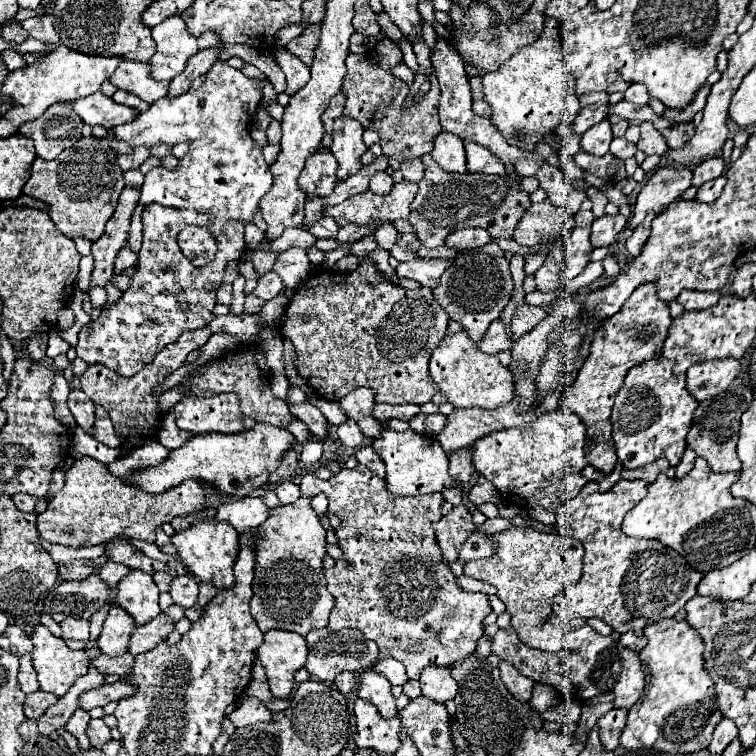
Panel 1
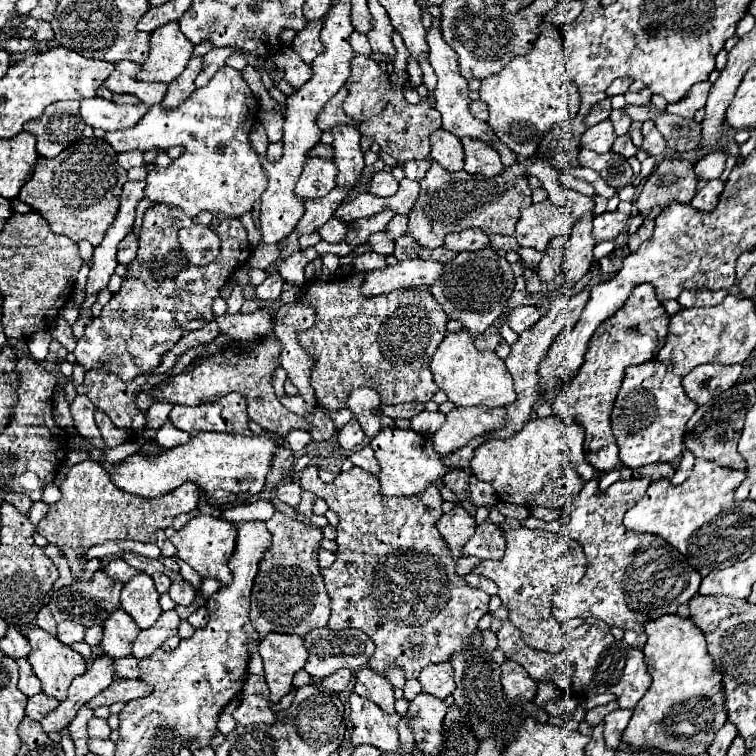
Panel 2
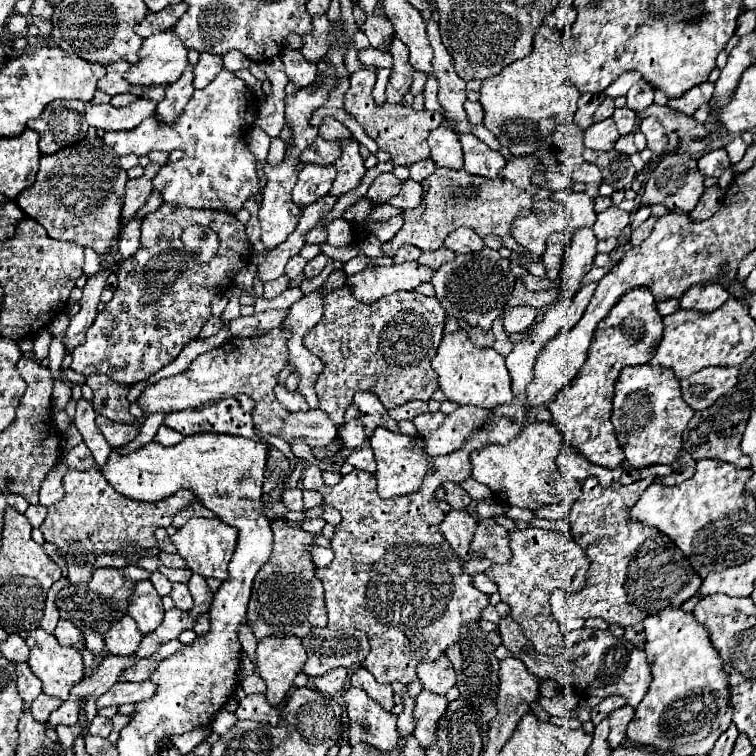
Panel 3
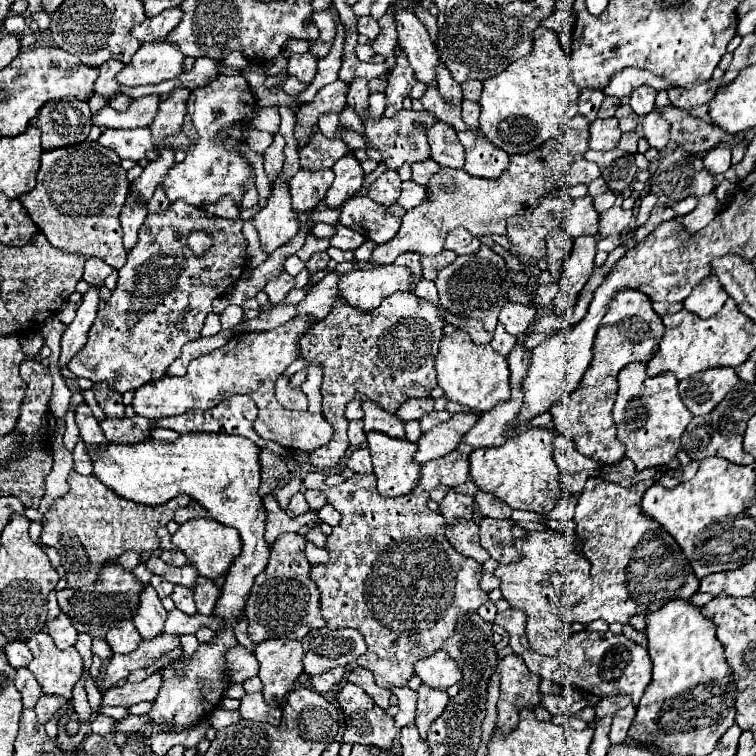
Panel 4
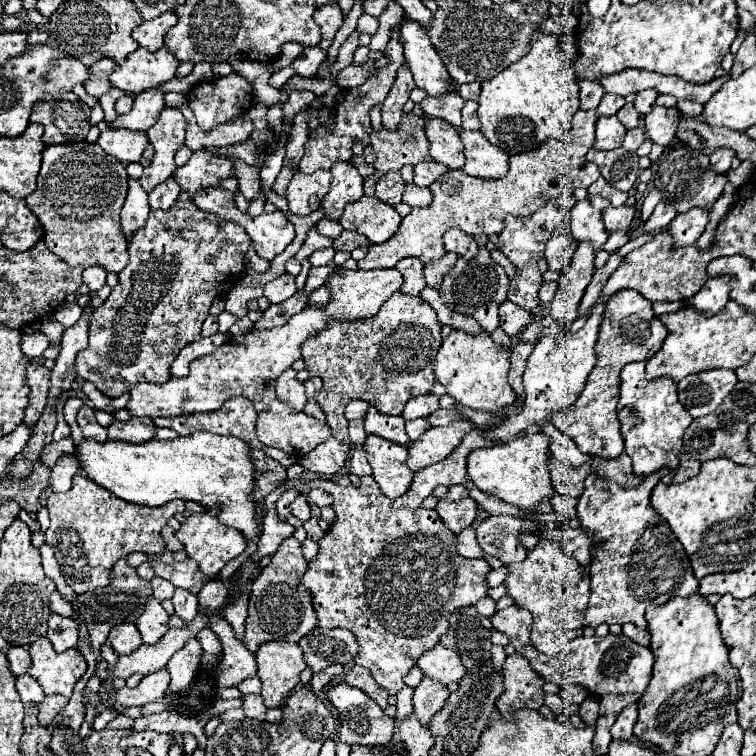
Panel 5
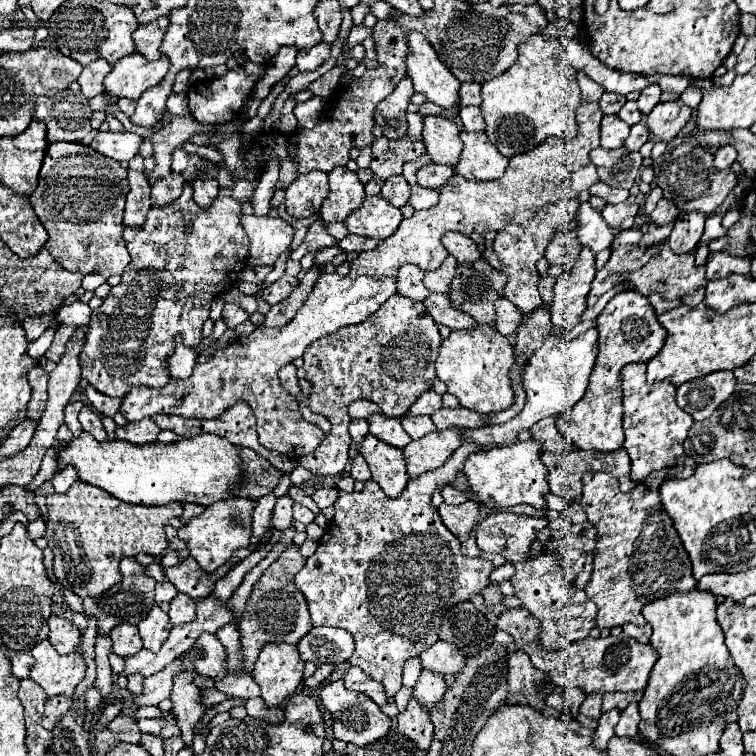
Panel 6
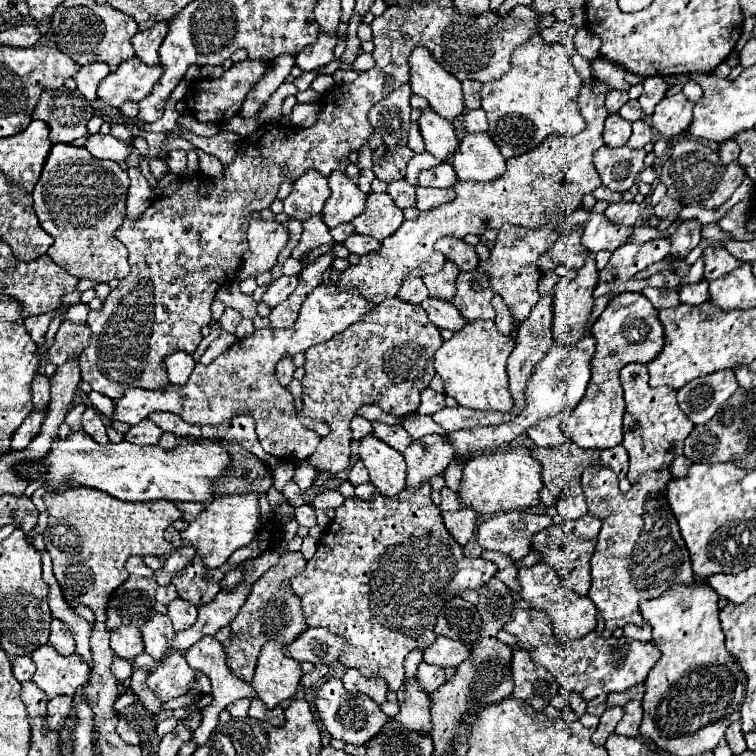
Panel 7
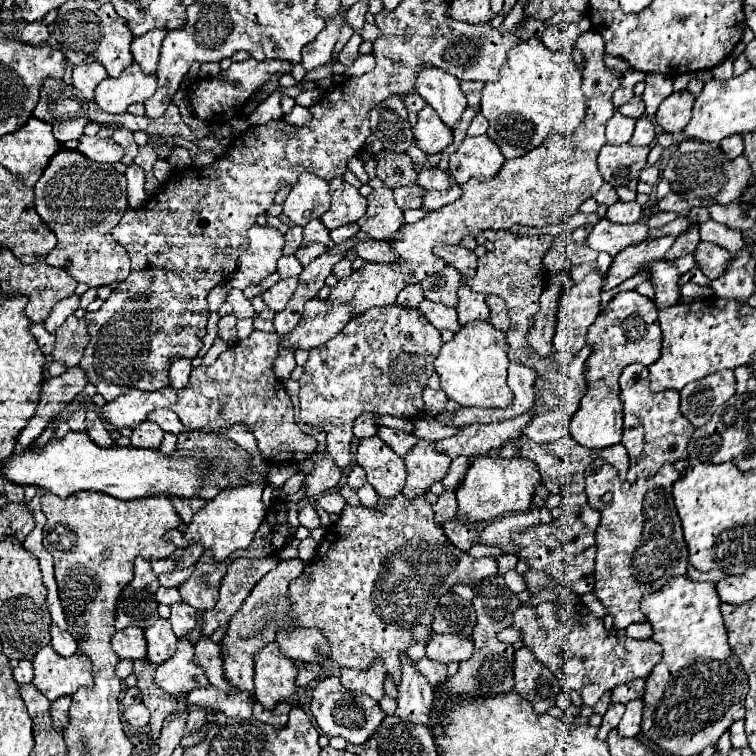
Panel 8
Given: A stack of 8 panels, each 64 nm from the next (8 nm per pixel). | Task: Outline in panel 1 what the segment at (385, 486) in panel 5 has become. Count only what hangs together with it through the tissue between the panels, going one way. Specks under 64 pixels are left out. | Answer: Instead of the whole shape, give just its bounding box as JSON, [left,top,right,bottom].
[374,428,458,496]

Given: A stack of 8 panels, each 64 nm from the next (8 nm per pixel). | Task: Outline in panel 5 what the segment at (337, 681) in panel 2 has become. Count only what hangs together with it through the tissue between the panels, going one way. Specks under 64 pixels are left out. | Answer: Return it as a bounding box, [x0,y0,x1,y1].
[310,664,342,692]

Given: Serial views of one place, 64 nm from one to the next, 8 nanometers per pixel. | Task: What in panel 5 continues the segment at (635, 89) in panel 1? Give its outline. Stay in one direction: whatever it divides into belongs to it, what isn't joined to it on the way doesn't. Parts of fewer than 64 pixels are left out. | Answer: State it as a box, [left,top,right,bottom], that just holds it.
[634,90,658,116]

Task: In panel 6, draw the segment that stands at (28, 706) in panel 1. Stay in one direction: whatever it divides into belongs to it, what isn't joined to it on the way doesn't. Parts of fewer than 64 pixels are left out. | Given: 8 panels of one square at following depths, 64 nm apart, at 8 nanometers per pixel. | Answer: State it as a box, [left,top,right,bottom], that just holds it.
[42,696,72,730]

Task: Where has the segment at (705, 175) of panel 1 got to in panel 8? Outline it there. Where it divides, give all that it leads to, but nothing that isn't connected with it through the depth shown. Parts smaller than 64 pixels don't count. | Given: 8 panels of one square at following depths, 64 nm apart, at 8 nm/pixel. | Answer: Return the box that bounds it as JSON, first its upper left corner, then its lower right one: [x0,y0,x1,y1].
[720,136,744,160]

